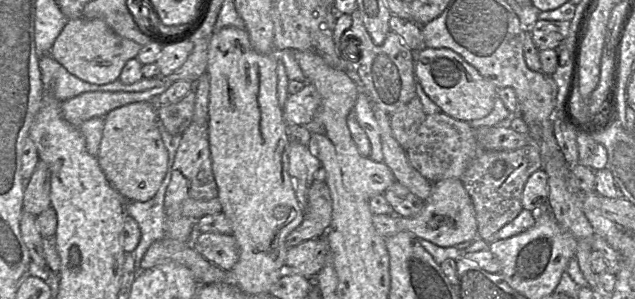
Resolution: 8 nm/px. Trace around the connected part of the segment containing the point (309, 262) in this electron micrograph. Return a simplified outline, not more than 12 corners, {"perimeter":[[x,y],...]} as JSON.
{"perimeter":[[325,237],[288,249],[285,265],[313,279],[323,268]]}

